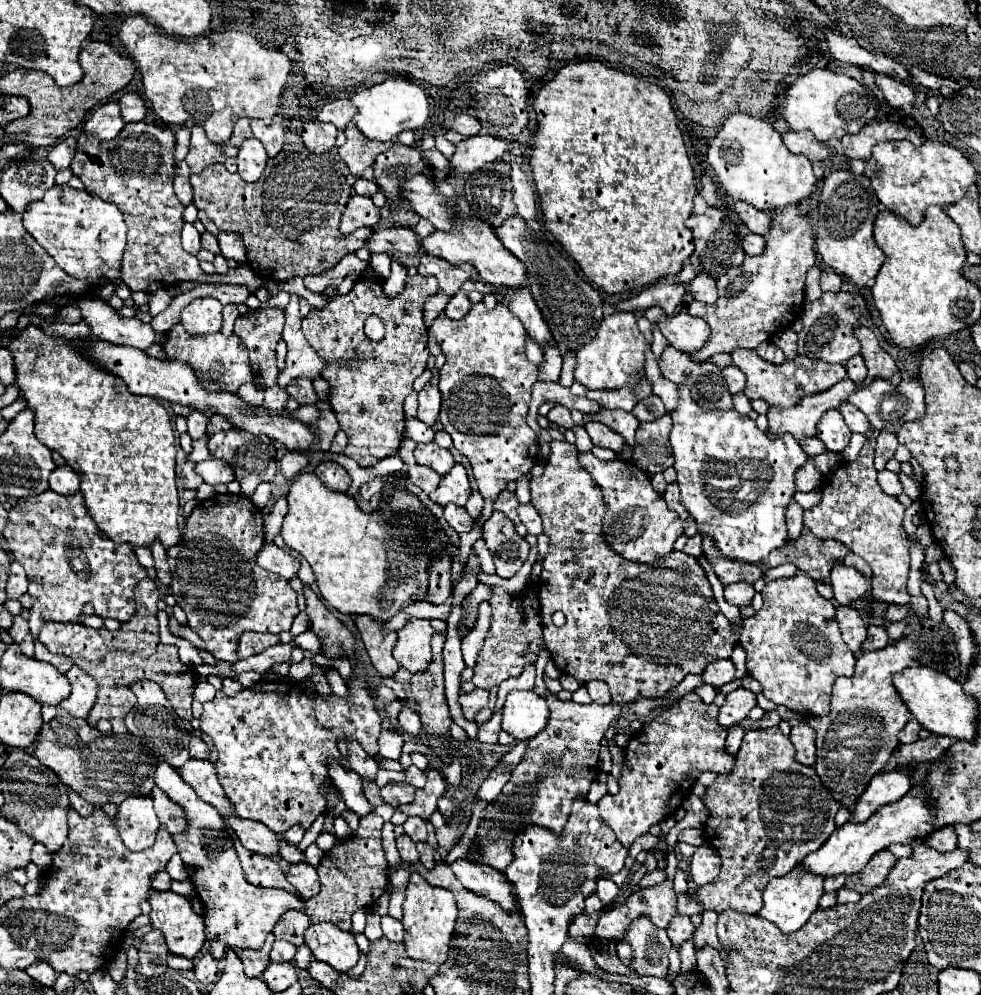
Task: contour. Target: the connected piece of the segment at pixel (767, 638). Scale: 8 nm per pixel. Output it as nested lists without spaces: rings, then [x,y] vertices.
[[[798,572],[794,578],[768,582],[762,590],[764,606],[744,620],[740,644],[746,650],[746,668],[762,684],[762,694],[802,716],[830,712],[830,690],[838,676],[852,676],[856,658],[842,640],[834,604],[822,598],[816,582]]]

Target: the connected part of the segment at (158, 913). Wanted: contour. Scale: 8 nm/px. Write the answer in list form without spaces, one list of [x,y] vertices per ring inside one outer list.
[[[152,890],[150,906],[150,922],[164,934],[168,950],[194,958],[204,944],[204,918],[192,910],[190,900],[172,890]]]

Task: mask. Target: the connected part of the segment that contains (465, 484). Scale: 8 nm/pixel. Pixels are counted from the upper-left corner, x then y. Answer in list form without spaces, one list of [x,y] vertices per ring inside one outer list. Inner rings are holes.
[[[456,464],[448,474],[442,476],[440,486],[430,494],[430,500],[446,506],[448,502],[454,502],[458,506],[464,506],[470,496],[470,482],[466,476],[466,468],[462,464]]]

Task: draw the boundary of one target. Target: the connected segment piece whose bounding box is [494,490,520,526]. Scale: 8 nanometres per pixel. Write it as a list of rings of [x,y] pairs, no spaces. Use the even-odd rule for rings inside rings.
[[[504,490],[504,492],[498,496],[498,500],[494,502],[494,510],[504,512],[516,526],[520,524],[520,518],[518,518],[518,500],[516,500],[516,496],[514,496],[512,492]]]

